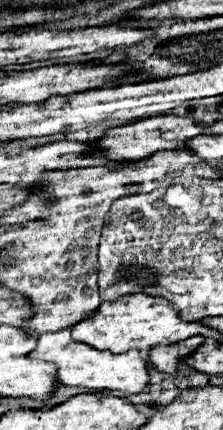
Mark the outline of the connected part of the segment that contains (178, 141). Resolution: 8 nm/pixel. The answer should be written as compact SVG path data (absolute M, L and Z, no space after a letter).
M156 115L156 117L146 117L140 121L112 127L92 145L100 145L100 149L104 149L104 157L108 157L110 161L136 161L150 157L156 151L180 149L190 137L196 137L198 133L200 133L200 125L192 119L178 115Z

